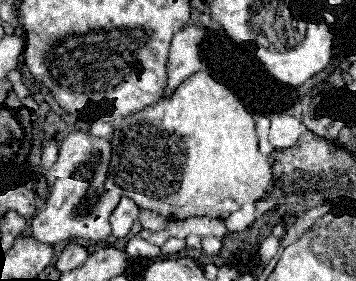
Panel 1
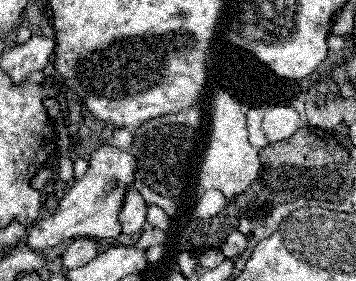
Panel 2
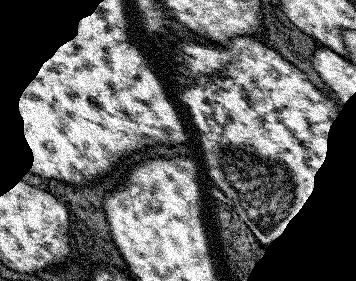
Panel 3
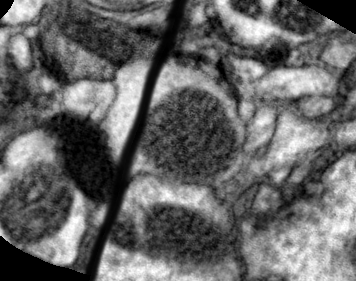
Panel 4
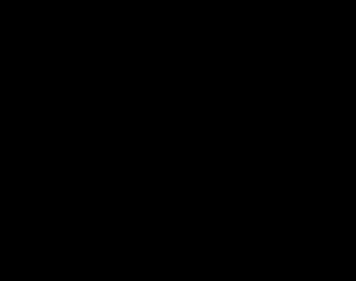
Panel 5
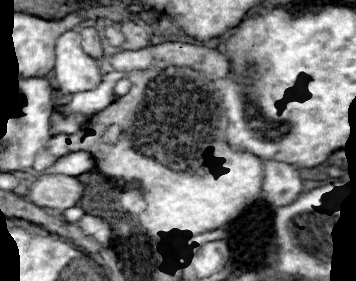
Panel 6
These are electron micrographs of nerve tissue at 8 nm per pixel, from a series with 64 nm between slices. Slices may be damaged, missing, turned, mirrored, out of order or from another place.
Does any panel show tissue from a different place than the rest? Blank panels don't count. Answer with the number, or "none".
3

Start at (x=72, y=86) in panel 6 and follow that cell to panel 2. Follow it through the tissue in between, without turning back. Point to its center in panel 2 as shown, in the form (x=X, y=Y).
(x=92, y=280)

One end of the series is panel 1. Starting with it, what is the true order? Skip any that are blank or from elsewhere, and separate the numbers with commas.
1, 2, 4, 6

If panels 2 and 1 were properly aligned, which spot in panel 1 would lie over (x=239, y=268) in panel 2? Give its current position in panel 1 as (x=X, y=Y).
(x=267, y=274)

